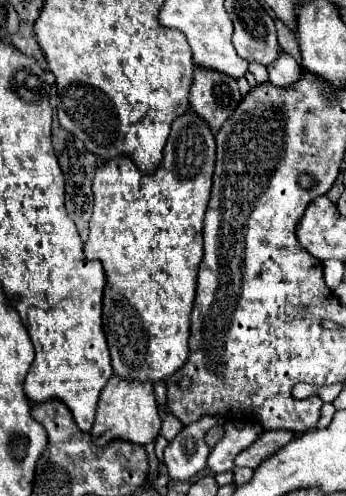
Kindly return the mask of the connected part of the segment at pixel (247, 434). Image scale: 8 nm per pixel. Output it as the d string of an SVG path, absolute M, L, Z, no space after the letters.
M246 422L244 428L240 428L240 430L236 430L232 424L226 424L224 438L210 452L208 468L214 474L234 470L234 458L242 450L246 450L250 444L254 444L262 432L264 432L264 428L260 422Z

